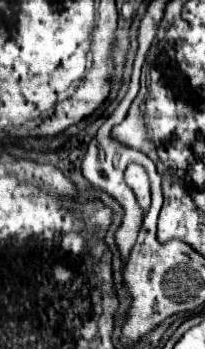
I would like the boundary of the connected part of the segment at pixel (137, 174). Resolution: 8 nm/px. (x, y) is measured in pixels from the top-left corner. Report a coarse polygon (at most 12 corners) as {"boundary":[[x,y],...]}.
{"boundary":[[130,163],[124,179],[140,207],[150,207],[150,179],[142,165]]}

